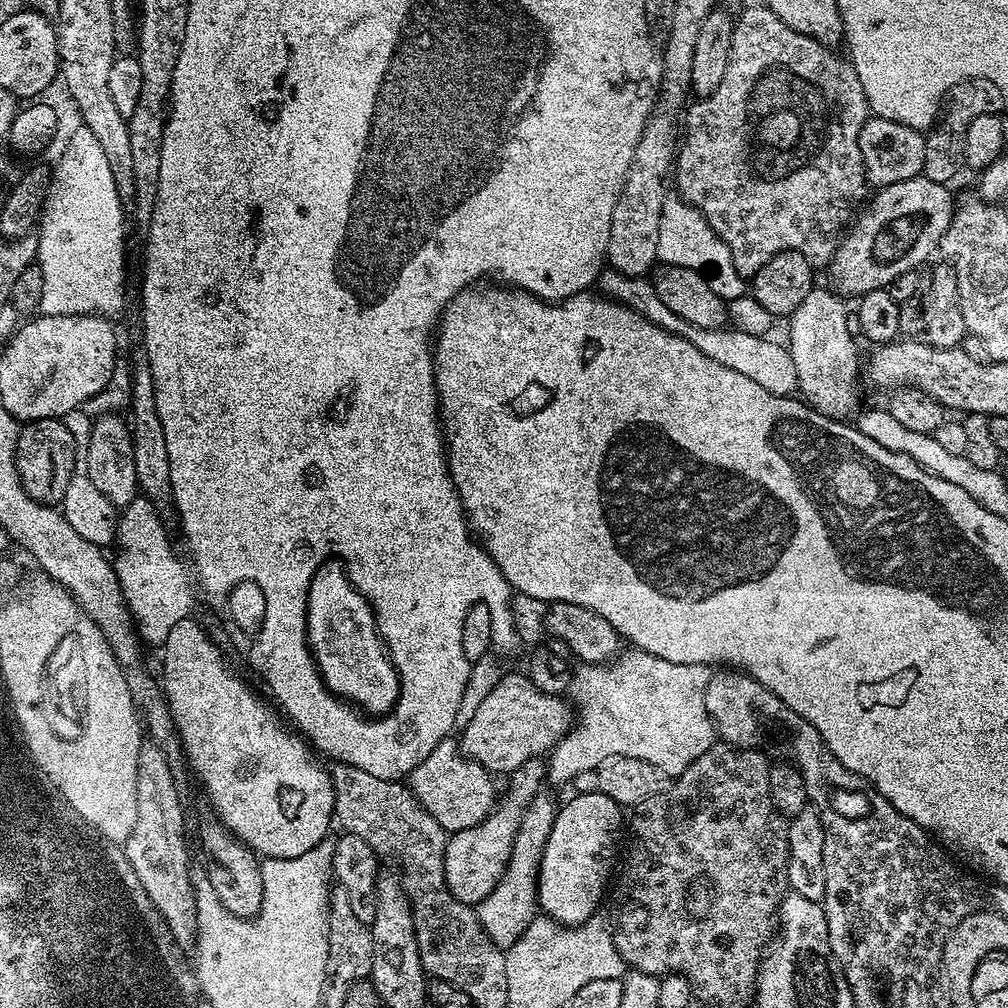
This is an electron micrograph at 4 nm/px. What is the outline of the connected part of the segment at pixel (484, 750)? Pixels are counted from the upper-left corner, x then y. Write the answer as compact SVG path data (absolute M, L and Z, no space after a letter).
M523 671L512 672L509 676L501 675L476 709L470 724L459 733L458 743L463 755L477 760L489 772L512 772L515 768L523 769L527 760L551 753L573 724L574 712L567 699L538 690Z

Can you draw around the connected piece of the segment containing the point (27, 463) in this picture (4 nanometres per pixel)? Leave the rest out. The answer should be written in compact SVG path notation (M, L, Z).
M63 419L34 420L21 427L16 443L16 469L20 475L20 485L24 487L26 494L30 494L32 500L38 501L39 504L59 505L66 494L66 486L70 486L75 461L74 438L70 438L70 430L66 430Z

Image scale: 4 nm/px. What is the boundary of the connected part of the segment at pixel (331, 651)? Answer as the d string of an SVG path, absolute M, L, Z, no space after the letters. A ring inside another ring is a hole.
M326 560L308 586L308 643L322 682L338 698L367 713L381 716L391 711L400 696L400 678L377 630L372 606L353 586L345 561Z

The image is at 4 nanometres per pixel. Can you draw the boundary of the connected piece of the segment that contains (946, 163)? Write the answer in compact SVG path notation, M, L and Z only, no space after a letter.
M986 79L962 80L954 85L944 96L940 115L935 124L927 129L924 141L926 142L926 162L923 176L939 184L951 185L951 180L959 174L960 168L965 167L964 147L966 146L966 130L970 130L970 122L974 118L982 118L982 114L1000 116L1003 113L1006 98L994 82Z

